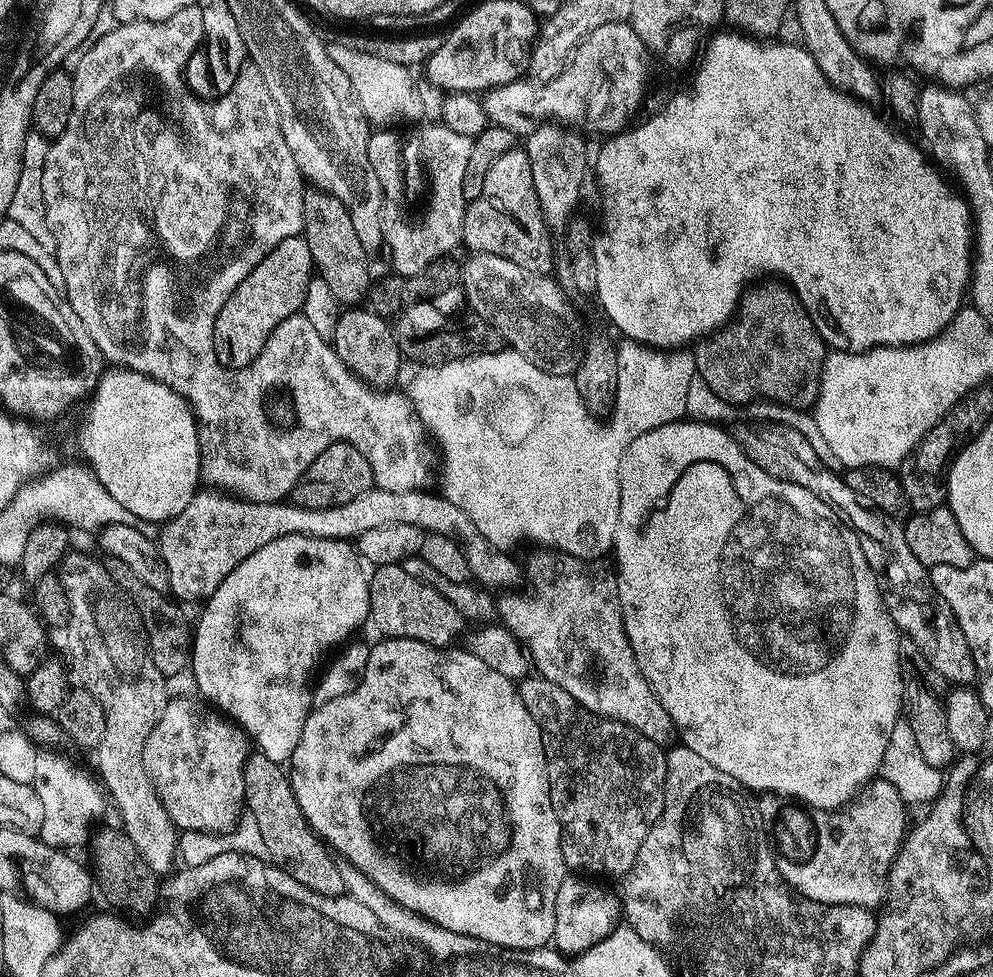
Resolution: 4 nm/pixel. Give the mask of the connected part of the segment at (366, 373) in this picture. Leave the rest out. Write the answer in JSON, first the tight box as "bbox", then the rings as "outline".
{"bbox":[330,306,402,390],"outline":[[[352,306],[341,311],[330,343],[335,348],[338,358],[342,358],[344,365],[373,388],[388,390],[395,385],[392,383],[395,382],[402,363],[400,347],[392,333],[392,324],[373,312],[370,307]]]}

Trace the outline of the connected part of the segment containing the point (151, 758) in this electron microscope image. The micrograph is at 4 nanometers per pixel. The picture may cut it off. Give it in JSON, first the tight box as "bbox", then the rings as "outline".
{"bbox":[144,695,250,834],"outline":[[[176,695],[169,699],[162,718],[150,730],[150,738],[146,738],[144,765],[177,829],[228,834],[240,824],[246,808],[244,767],[250,755],[250,741],[239,724],[196,700]]]}

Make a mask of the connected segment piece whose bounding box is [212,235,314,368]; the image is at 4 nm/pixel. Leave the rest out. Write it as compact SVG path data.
M303 235L282 238L254 270L238 282L234 294L226 298L218 318L214 318L214 354L218 362L227 368L245 368L262 354L270 334L286 318L297 315L304 307L306 286L310 286L314 265L310 246Z

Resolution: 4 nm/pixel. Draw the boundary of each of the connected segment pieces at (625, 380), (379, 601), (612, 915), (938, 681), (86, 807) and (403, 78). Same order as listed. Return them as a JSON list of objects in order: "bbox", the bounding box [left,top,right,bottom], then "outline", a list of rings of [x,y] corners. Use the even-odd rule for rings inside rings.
[{"bbox":[406,342,697,560],"outline":[[[635,342],[621,343],[618,348],[618,366],[620,367],[620,390],[616,398],[616,403],[610,409],[608,421],[603,424],[603,419],[597,418],[582,400],[582,394],[578,394],[578,386],[572,376],[559,376],[550,374],[546,370],[538,370],[530,358],[522,358],[522,354],[511,350],[504,352],[480,352],[477,356],[464,354],[454,360],[447,360],[444,364],[429,364],[419,369],[420,373],[412,380],[412,385],[406,388],[406,395],[412,402],[412,408],[416,411],[416,417],[424,423],[425,429],[438,441],[438,448],[444,451],[444,488],[442,494],[478,530],[490,541],[493,546],[508,546],[515,540],[529,540],[544,550],[555,550],[574,554],[583,560],[600,560],[604,555],[613,551],[616,543],[616,527],[618,526],[618,510],[620,509],[620,463],[622,454],[626,454],[626,446],[638,434],[643,432],[646,424],[649,428],[657,428],[663,424],[672,424],[676,420],[685,419],[688,408],[688,395],[692,392],[692,380],[697,379],[695,368],[695,358],[688,350],[664,351],[649,348],[643,344]]]},{"bbox":[368,564,466,648],"outline":[[[381,564],[373,567],[368,582],[370,606],[368,614],[371,623],[376,623],[381,637],[397,636],[426,642],[435,648],[446,648],[457,643],[465,635],[466,621],[451,602],[446,602],[438,590],[426,582],[406,574],[403,564]]]},{"bbox":[552,877,622,958],"outline":[[[565,877],[555,896],[555,922],[552,944],[561,955],[574,958],[592,948],[613,931],[622,914],[619,895],[588,882],[586,878]]]},{"bbox":[899,637,956,769],"outline":[[[901,637],[899,644],[900,676],[903,678],[904,702],[902,712],[905,723],[910,728],[912,738],[918,749],[917,753],[921,763],[929,769],[945,769],[956,758],[956,749],[950,730],[946,725],[944,695],[946,684],[943,677],[926,661],[926,656],[916,647],[908,637]]]},{"bbox":[31,748,106,848],"outline":[[[42,748],[36,756],[31,785],[42,802],[43,822],[38,829],[39,837],[48,845],[59,848],[70,848],[73,842],[85,843],[90,824],[103,812],[104,800],[106,804],[99,781],[62,753]],[[86,800],[90,800],[90,804],[84,804]]]},{"bbox":[328,42,420,126],"outline":[[[342,42],[328,44],[328,56],[350,78],[350,86],[365,118],[376,126],[388,126],[398,116],[416,116],[420,112],[420,92],[412,81],[412,72],[398,62],[386,62],[386,58],[374,58],[374,54],[362,54],[350,50]]]}]

